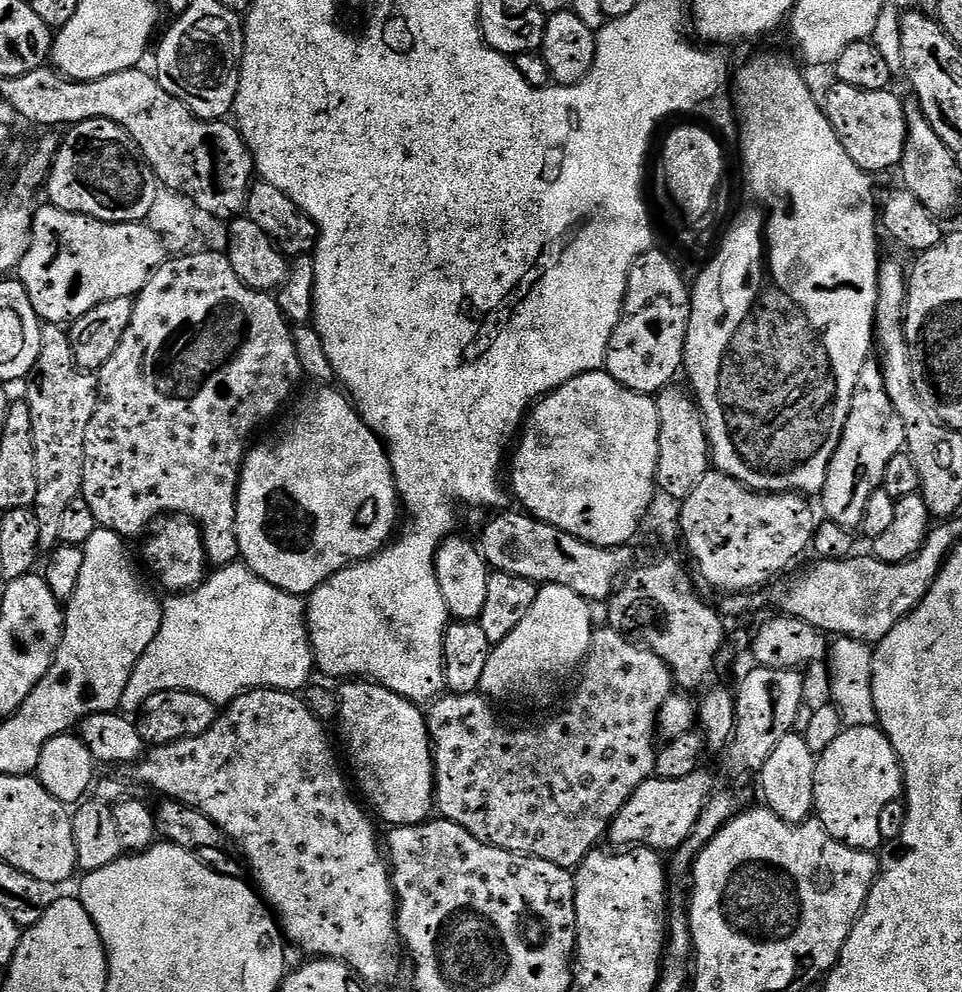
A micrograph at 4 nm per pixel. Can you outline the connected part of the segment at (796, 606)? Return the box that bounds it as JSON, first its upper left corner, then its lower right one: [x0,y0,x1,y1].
[776,527,946,646]

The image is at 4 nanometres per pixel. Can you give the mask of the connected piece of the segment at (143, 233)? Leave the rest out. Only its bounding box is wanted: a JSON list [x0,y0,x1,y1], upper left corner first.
[18,203,165,326]

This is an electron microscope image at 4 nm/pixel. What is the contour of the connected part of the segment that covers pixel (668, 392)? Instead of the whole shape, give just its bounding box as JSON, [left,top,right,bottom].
[654,382,712,502]

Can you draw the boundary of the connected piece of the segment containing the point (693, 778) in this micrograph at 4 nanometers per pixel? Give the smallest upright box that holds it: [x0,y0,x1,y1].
[606,770,713,854]

